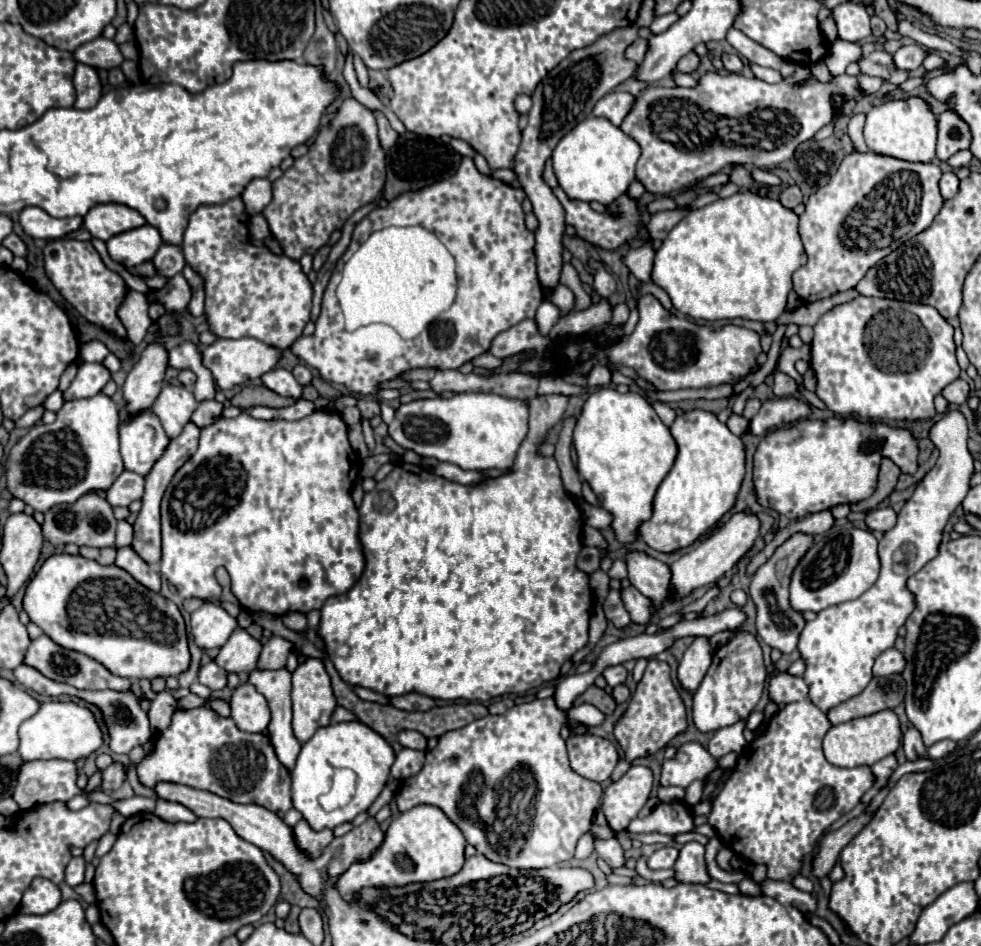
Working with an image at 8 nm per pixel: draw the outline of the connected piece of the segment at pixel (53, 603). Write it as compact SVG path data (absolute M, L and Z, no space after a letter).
M66 552L52 554L28 582L22 604L30 620L56 644L98 660L116 676L154 680L160 676L180 676L190 668L186 624L178 606L162 594L144 588L118 566L102 566L84 556L70 556Z

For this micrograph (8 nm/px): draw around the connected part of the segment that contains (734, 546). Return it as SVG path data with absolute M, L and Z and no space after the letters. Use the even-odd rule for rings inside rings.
M748 510L734 512L712 536L702 542L696 542L686 554L682 554L670 568L672 568L672 590L676 598L688 596L692 590L716 582L724 572L728 572L756 542L760 534L760 518Z

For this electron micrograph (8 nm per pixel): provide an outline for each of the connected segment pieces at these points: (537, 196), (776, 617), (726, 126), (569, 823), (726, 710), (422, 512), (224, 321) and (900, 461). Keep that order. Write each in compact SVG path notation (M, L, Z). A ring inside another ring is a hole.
M638 26L616 28L614 32L600 36L592 46L574 50L568 58L564 58L548 76L538 84L532 94L532 108L528 112L528 126L522 130L522 144L514 158L512 170L518 176L520 186L534 206L534 214L540 222L536 230L536 260L538 260L538 280L544 288L552 288L558 284L560 268L562 268L562 234L564 234L564 208L558 198L552 194L552 188L544 182L542 172L546 160L552 156L552 150L560 142L560 138L570 132L580 120L586 120L592 114L594 104L614 90L620 82L628 80L636 62L624 58L624 50L638 38Z
M794 534L788 542L784 542L774 552L774 556L766 564L762 564L756 570L756 574L752 576L752 582L750 582L750 596L752 596L752 600L754 600L756 608L758 608L758 616L756 616L758 636L766 644L770 644L772 648L778 648L784 654L796 650L800 632L804 630L804 624L806 624L802 614L796 612L790 606L790 598L788 598L788 590L786 590L786 576L792 574L794 566L808 552L810 546L812 546L812 536L808 536L808 534Z
M796 64L796 72L788 78L782 78L778 84L766 84L758 78L744 78L738 74L716 74L710 72L700 78L698 88L646 88L644 94L636 98L634 108L622 122L622 130L634 138L642 148L642 158L636 166L636 178L644 184L648 192L668 196L676 192L678 188L702 180L710 174L716 174L724 166L732 164L752 164L756 168L774 168L780 162L788 160L794 154L794 148L812 136L816 136L818 130L834 122L836 118L850 116L854 112L854 106L880 90L884 80L874 78L868 74L858 76L836 76L830 82L822 84L818 82L806 64ZM836 96L842 96L840 108L836 106Z
M550 696L512 706L502 716L488 714L460 730L442 734L436 748L426 752L422 770L402 782L396 794L398 812L406 812L418 804L438 806L462 830L464 838L478 854L512 868L548 868L570 860L578 838L592 828L592 816L600 804L602 786L570 770L566 744L560 736L566 720L568 714L558 708L556 700Z
M736 630L734 638L726 646L716 650L708 674L694 692L694 704L692 704L694 726L700 732L716 732L720 728L746 720L762 696L766 676L768 674L762 662L762 650L756 638L752 634Z
M438 370L436 376L430 380L430 388L440 394L440 392L494 392L504 398L520 400L528 406L530 410L530 430L528 436L524 438L514 466L496 478L486 478L484 484L474 484L474 486L462 486L456 482L450 482L446 478L434 476L422 466L408 464L408 462L398 462L394 470L376 484L372 492L364 496L364 502L360 506L360 542L364 548L364 558L366 558L366 570L362 578L350 588L346 594L332 596L324 602L320 614L320 636L326 642L326 650L334 662L334 668L342 676L344 682L356 684L370 688L374 692L380 692L384 696L400 696L406 692L420 692L430 698L442 698L442 700L470 700L470 702L486 702L490 698L498 698L502 694L522 694L530 688L538 688L550 680L554 680L560 672L560 666L568 662L576 650L584 648L588 644L588 620L592 612L592 592L588 584L588 574L582 572L576 566L576 558L582 550L582 516L574 500L564 492L564 484L560 480L560 468L554 458L546 458L540 454L540 444L546 440L550 428L562 420L566 406L568 406L568 396L564 394L548 394L548 396L538 396L538 382L540 376L536 374L526 374L526 372L506 372L506 374L460 374L458 370Z
M232 198L218 206L200 206L184 230L184 260L204 278L206 282L206 314L210 330L220 338L242 338L252 336L280 350L290 348L290 344L302 336L302 328L310 320L312 286L302 272L300 264L288 256L276 256L268 248L256 248L248 238L248 214L244 210L242 198Z
M838 416L826 420L800 420L790 428L778 428L758 444L754 454L754 484L758 502L792 520L798 520L814 512L830 510L838 504L866 500L876 490L878 466L884 456L888 456L906 474L914 474L918 470L918 442L906 428L892 428L880 422L860 422L856 418Z

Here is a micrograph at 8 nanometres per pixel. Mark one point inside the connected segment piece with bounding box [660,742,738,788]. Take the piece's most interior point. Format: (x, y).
(691, 762)

